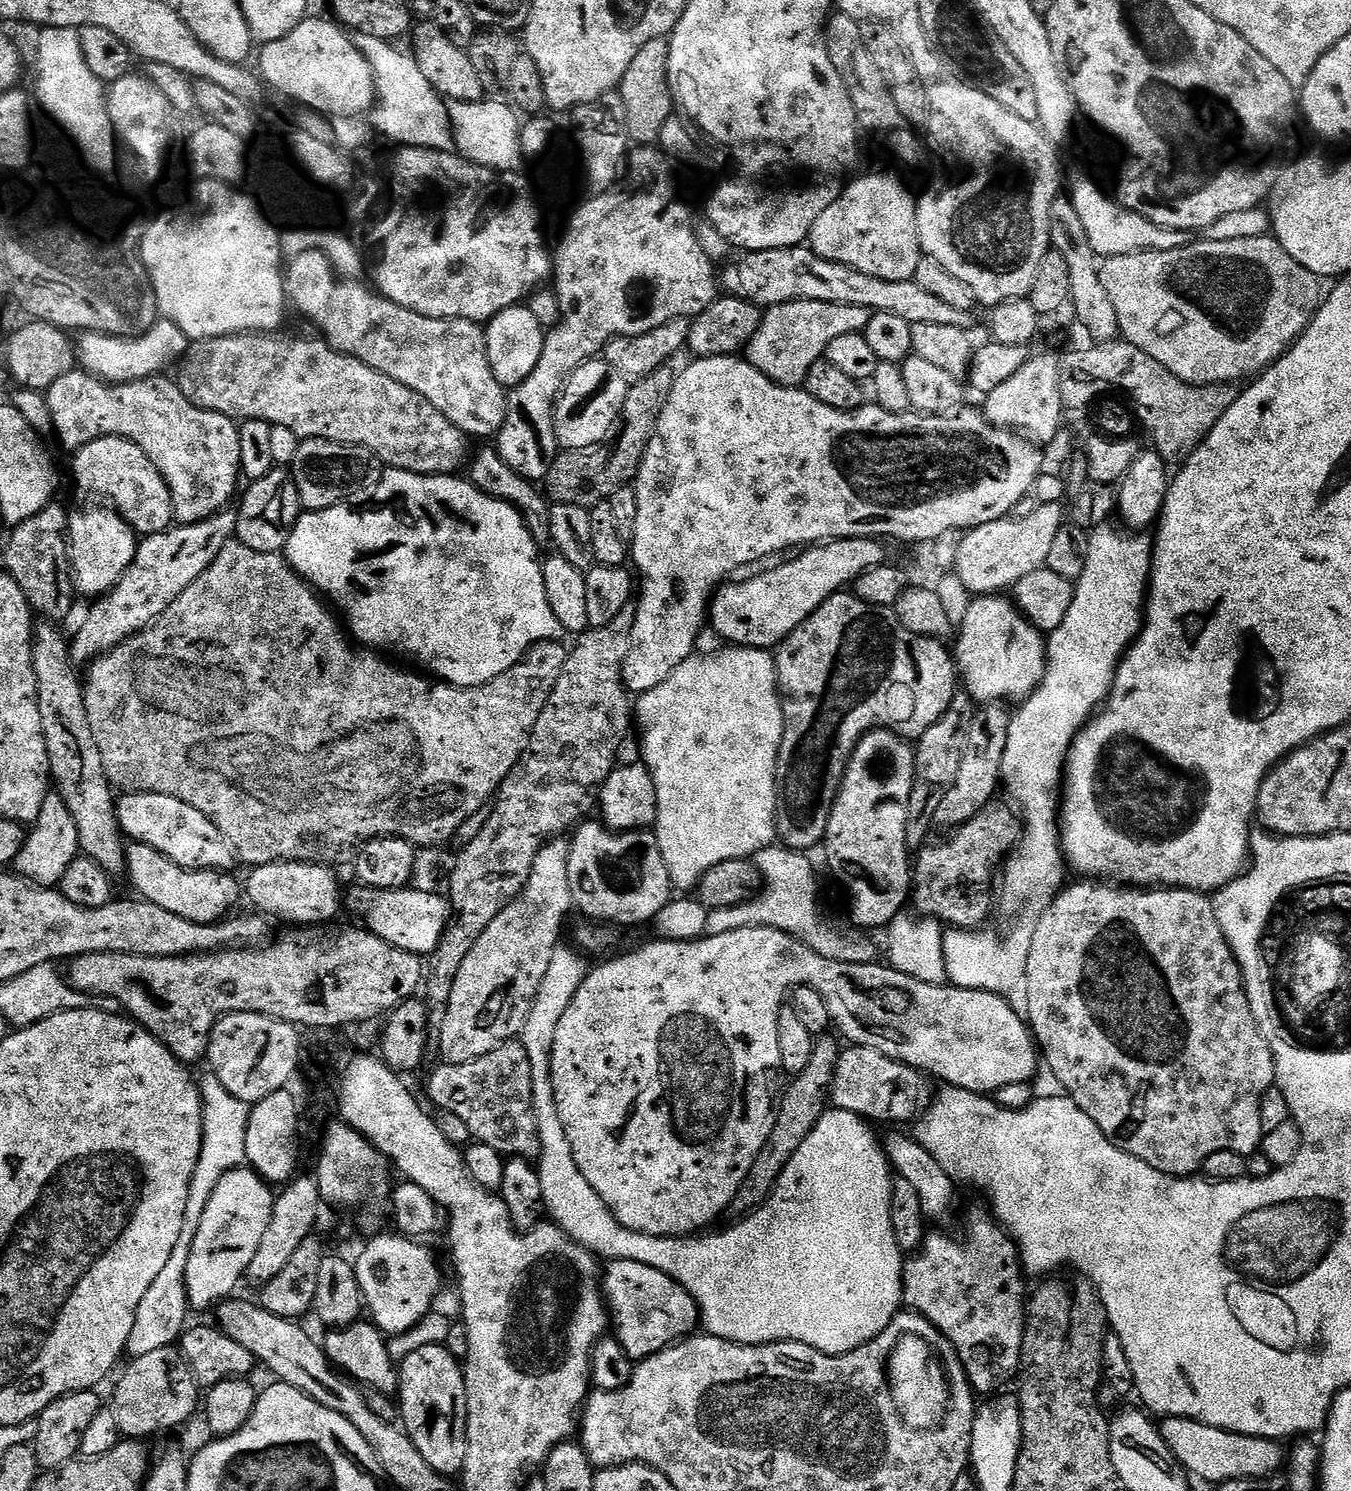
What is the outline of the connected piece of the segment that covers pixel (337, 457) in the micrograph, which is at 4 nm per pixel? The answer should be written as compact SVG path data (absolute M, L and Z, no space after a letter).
M329 440L303 441L290 465L301 505L308 510L319 510L345 503L349 499L347 496L367 478L367 459L369 457L361 449L351 444Z

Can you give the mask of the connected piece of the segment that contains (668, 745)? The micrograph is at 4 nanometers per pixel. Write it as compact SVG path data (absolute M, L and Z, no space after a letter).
M724 646L721 652L713 656L693 654L682 661L678 667L654 690L639 693L634 704L634 716L638 728L644 731L644 756L642 763L654 778L656 791L656 822L654 831L656 841L662 850L662 858L666 858L666 870L672 879L673 889L695 889L696 885L710 870L710 866L718 866L718 862L727 860L743 860L755 857L764 848L773 847L776 835L776 763L782 746L784 733L784 706L780 699L780 689L776 686L776 657L766 648L741 648Z

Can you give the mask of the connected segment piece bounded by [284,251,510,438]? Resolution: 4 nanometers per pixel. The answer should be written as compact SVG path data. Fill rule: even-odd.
M319 251L297 252L291 257L292 261L287 261L286 271L284 272L284 290L287 299L305 316L308 320L316 323L316 328L321 337L328 341L331 348L336 348L339 352L344 352L348 356L358 358L362 362L366 362L366 366L370 366L374 370L378 370L382 374L386 374L386 378L394 378L394 382L402 382L402 386L406 386L410 390L414 390L423 400L430 402L436 409L444 415L444 417L455 426L460 428L470 438L476 436L488 436L499 432L504 421L510 411L509 401L506 399L506 389L500 385L498 378L494 378L494 370L490 370L490 362L488 361L488 351L484 345L485 329L481 327L475 320L443 320L442 318L426 318L422 314L418 314L414 310L406 310L406 306L398 306L394 302L390 302L385 296L381 296L379 292L371 287L363 288L362 283L355 279L341 278L333 271L332 264L323 253Z

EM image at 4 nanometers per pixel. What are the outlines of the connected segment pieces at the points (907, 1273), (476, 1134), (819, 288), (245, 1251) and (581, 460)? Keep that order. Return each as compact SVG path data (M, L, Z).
M981 1208L969 1214L961 1240L948 1232L929 1231L919 1248L904 1260L903 1303L919 1316L925 1316L952 1343L955 1359L972 1383L971 1391L988 1398L1007 1389L1004 1387L1015 1381L1021 1371L1026 1297L1030 1288L1024 1285L1026 1273L1020 1262L1020 1247L991 1211Z
M519 1039L507 1040L502 1046L490 1050L490 1054L482 1054L482 1058L471 1060L465 1064L441 1063L441 1068L432 1072L428 1080L428 1096L437 1105L437 1109L453 1112L470 1126L473 1141L486 1146L494 1146L505 1158L521 1156L535 1161L540 1155L540 1139L538 1138L538 1118L534 1118L532 1105L532 1083L530 1082L530 1057L526 1054L526 1046Z
M760 246L755 250L745 251L733 264L728 264L722 272L722 288L727 295L737 296L743 300L767 310L795 300L810 302L834 302L838 306L862 306L872 312L898 314L911 324L938 322L942 326L967 325L969 313L963 308L948 306L942 298L922 290L915 279L890 282L862 274L842 262L830 262L813 252L808 246L779 246L768 248Z
M248 1166L230 1170L214 1186L206 1214L198 1222L194 1246L190 1246L190 1262L186 1262L188 1303L193 1309L215 1309L220 1301L229 1299L232 1292L248 1275L248 1267L262 1246L262 1237L272 1221L273 1189L256 1171Z
M665 366L654 370L654 374L635 381L629 387L624 403L623 427L619 429L620 437L619 432L615 437L616 444L595 444L564 450L549 463L546 477L546 496L549 501L590 510L595 504L611 501L616 491L635 481L636 471L640 468L646 446L654 434L662 406L676 381L676 376L670 369L671 367Z

